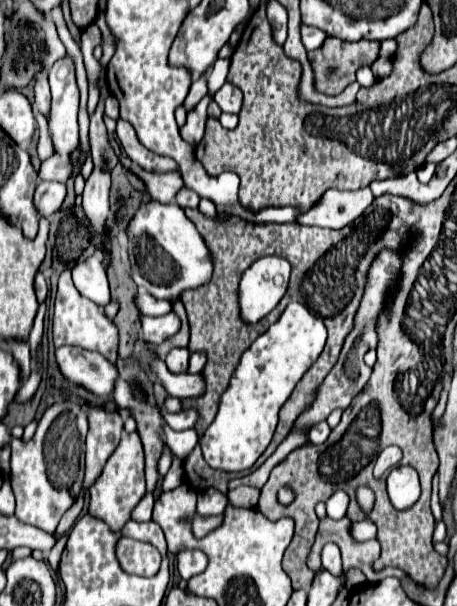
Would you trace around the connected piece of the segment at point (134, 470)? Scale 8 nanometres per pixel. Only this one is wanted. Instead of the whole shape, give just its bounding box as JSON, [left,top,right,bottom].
[90,433,146,531]

